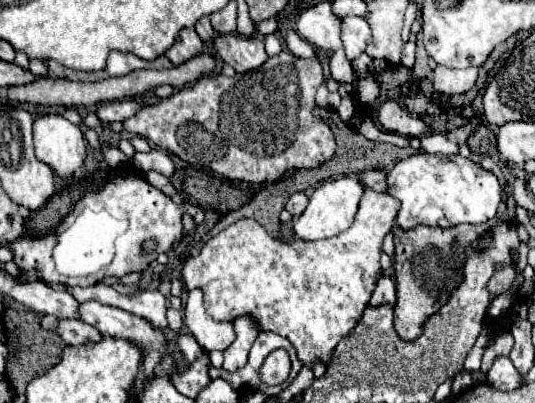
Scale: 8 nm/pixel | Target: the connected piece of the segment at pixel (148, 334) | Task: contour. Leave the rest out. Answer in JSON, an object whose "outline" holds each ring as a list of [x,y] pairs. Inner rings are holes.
{"outline":[[[86,301],[86,303],[78,305],[78,315],[80,315],[80,321],[96,327],[102,335],[110,335],[110,337],[118,337],[118,339],[130,339],[130,341],[134,341],[136,345],[142,347],[142,351],[144,351],[144,363],[140,367],[140,375],[136,379],[136,383],[142,383],[154,371],[154,367],[158,365],[160,357],[166,351],[166,337],[158,329],[154,329],[146,319],[134,317],[132,313],[126,313],[126,311],[118,309],[118,307],[102,305],[98,301]]]}

